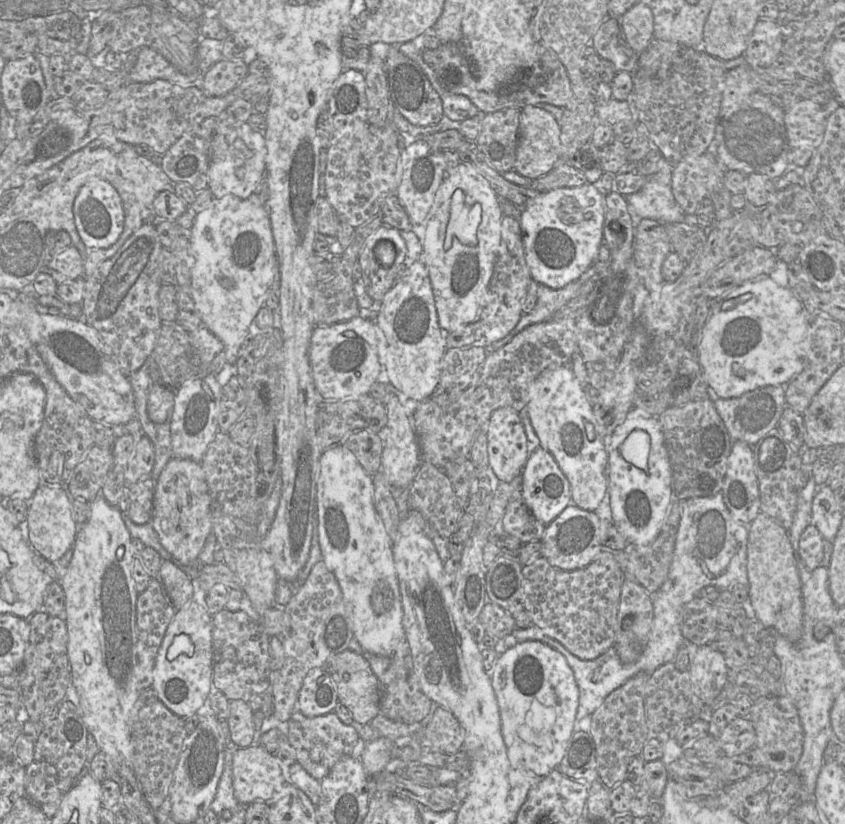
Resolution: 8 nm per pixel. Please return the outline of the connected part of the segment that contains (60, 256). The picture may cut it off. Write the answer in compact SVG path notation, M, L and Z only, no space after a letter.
M70 245L55 253L48 263L48 272L57 284L84 276L84 259L79 251Z

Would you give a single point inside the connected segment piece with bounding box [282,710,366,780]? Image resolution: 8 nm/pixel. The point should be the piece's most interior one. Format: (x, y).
(319, 742)

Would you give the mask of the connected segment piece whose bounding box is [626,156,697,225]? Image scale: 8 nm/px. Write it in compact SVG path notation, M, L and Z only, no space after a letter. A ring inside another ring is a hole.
M661 156L657 172L637 192L626 196L637 218L652 219L661 224L686 223L697 225L696 214L686 215L672 193L673 166Z

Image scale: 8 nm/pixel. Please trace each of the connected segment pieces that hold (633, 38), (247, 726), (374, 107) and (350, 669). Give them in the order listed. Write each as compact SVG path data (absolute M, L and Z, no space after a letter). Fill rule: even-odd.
M640 1L619 19L627 45L637 54L644 52L654 39L654 18L648 1Z
M230 700L227 719L231 743L237 748L254 744L253 710L244 700Z
M384 42L374 43L369 49L367 68L361 72L366 82L368 119L377 128L389 126L388 104L391 94L386 72L386 55L390 47L391 45Z
M347 649L330 657L321 668L330 674L336 686L338 701L347 707L354 721L367 724L380 713L379 682L364 657Z

